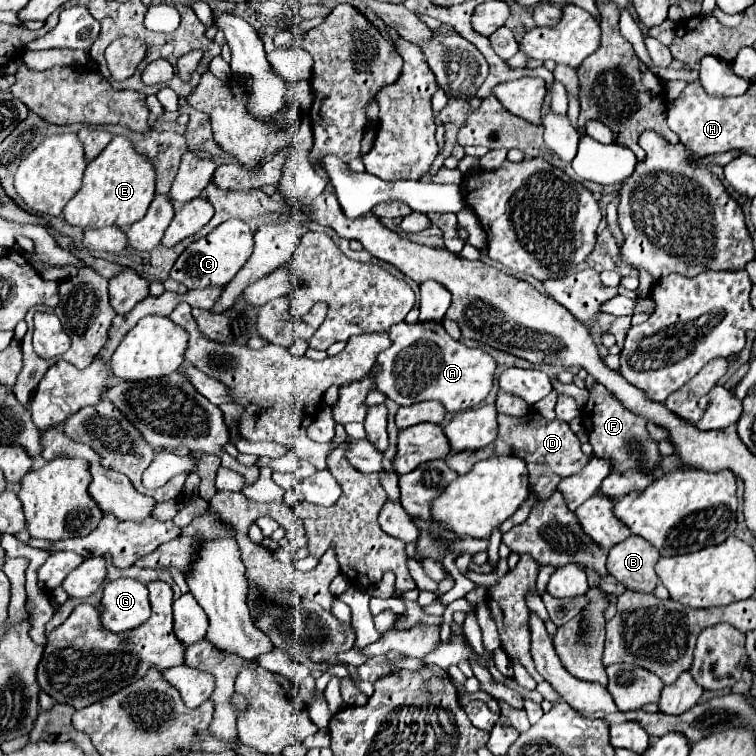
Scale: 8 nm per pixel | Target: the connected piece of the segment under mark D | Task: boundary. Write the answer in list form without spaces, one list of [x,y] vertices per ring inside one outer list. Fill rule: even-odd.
[[[530,413],[524,417],[510,417],[510,415],[500,415],[500,433],[498,439],[494,443],[490,443],[486,449],[478,449],[478,451],[466,451],[466,453],[450,453],[446,457],[446,465],[450,469],[454,469],[458,475],[464,475],[472,469],[472,465],[480,459],[488,459],[492,455],[516,455],[522,457],[528,465],[528,473],[530,473],[530,487],[536,491],[538,499],[548,499],[558,483],[564,477],[576,475],[580,473],[586,463],[588,457],[584,457],[584,453],[580,451],[580,441],[576,437],[576,433],[568,427],[568,423],[564,421],[546,421],[542,415],[538,413]]]

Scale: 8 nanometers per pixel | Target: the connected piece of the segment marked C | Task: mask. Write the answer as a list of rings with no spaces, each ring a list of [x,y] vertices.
[[[238,219],[224,221],[206,237],[194,241],[174,263],[170,269],[170,277],[174,281],[184,283],[188,289],[204,289],[208,285],[226,285],[248,261],[254,245],[252,229]]]

